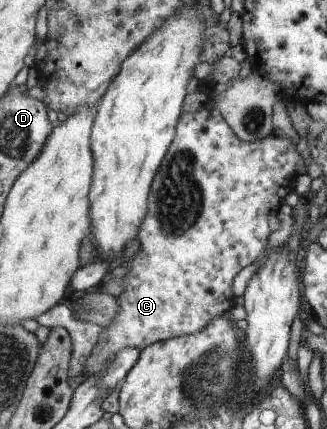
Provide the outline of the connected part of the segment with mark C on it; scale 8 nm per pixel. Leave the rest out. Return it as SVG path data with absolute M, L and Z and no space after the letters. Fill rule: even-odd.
M215 106L193 113L183 112L173 144L153 181L147 217L138 235L139 259L135 268L122 278L123 294L117 299L119 315L102 330L95 348L87 357L83 369L86 378L91 379L105 371L107 363L127 347L144 350L158 341L203 331L213 317L229 311L232 307L229 303L233 303L231 287L237 273L259 261L266 251L271 235L269 217L284 204L287 193L295 191L297 166L303 165L296 144L281 135L282 131L275 129L273 135L250 145L235 133ZM215 303L223 305L223 309L213 309Z

